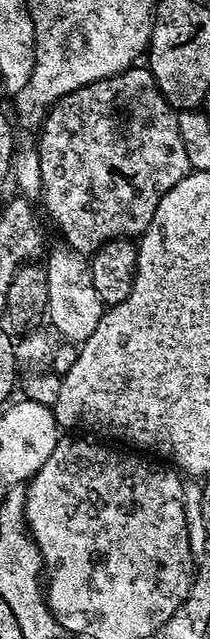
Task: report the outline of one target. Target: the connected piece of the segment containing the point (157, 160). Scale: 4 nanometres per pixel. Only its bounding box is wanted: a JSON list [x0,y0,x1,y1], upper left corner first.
[38,66,192,254]

